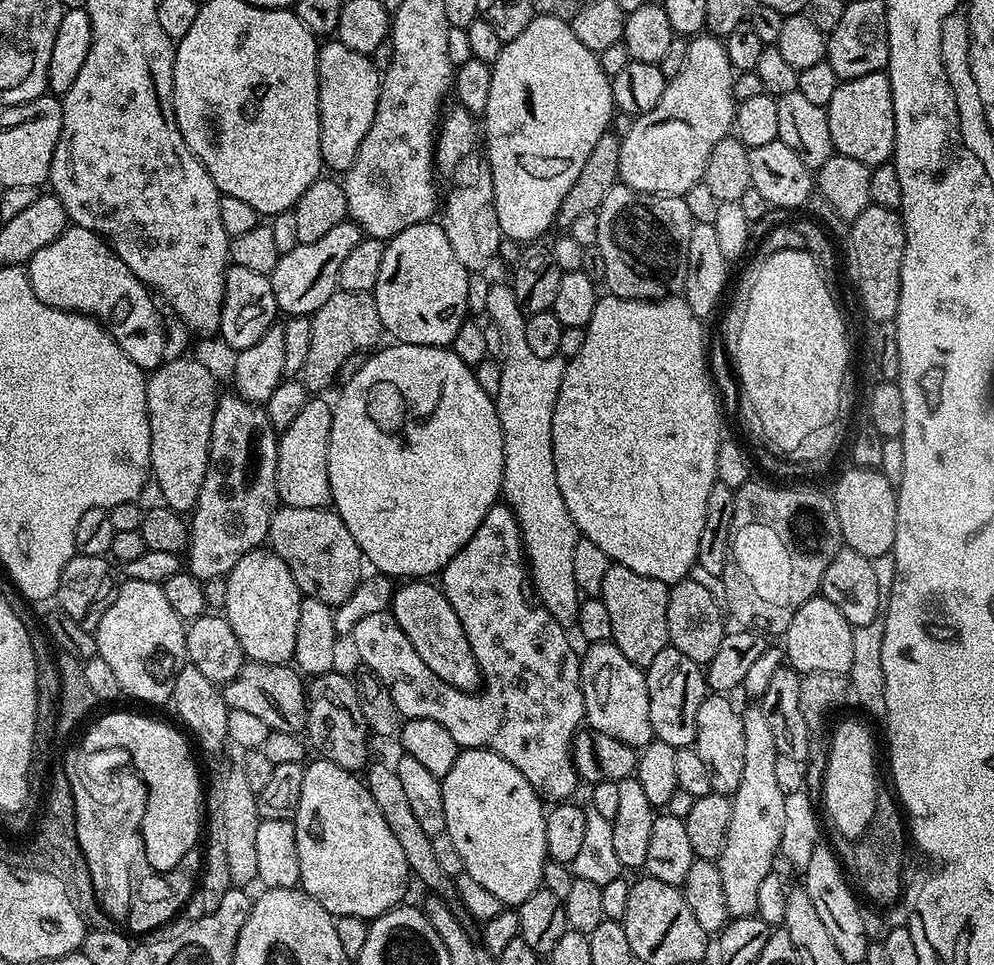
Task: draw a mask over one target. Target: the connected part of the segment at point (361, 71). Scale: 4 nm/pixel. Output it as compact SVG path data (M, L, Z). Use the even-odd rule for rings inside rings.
M335 38L329 39L329 44L321 43L318 48L318 110L320 111L320 159L323 167L328 168L337 174L343 174L348 171L350 166L354 166L354 158L358 158L358 146L362 146L362 138L366 138L366 130L370 130L370 122L374 122L374 110L378 110L378 98L380 97L380 82L382 79L381 69L376 69L376 64L372 61L371 55L359 52L358 50L350 50L350 46L346 46L342 41Z

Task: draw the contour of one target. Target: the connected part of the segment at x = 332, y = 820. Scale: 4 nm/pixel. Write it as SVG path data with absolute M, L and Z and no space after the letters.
M316 758L304 769L301 797L296 803L294 819L298 862L301 863L299 887L314 898L333 918L357 916L369 922L401 903L404 883L410 880L406 854L401 838L395 836L382 810L374 802L365 781L357 773L347 772L342 766L323 758Z

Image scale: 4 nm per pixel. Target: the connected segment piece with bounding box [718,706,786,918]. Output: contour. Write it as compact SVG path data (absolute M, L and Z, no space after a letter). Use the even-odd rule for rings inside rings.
M758 706L743 709L742 735L746 738L746 758L742 761L742 782L738 782L738 790L735 796L731 797L732 813L726 834L726 846L722 846L722 854L718 861L722 874L722 890L726 893L726 906L729 917L732 918L756 915L758 888L762 886L762 880L766 878L766 874L774 871L775 864L772 863L778 860L782 830L785 825L785 794L776 781L776 764L781 755L774 746L774 737L771 734L770 725L766 722L766 714L762 714Z

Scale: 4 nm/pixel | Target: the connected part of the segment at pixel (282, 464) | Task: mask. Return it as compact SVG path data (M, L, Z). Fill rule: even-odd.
M324 398L308 399L312 400L297 410L296 417L282 428L276 442L276 498L283 505L314 509L332 499L328 455L333 405L320 400Z

